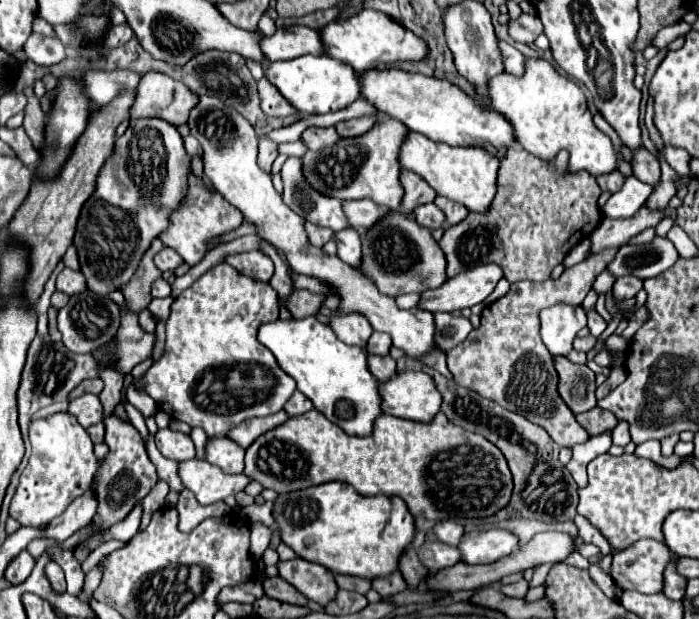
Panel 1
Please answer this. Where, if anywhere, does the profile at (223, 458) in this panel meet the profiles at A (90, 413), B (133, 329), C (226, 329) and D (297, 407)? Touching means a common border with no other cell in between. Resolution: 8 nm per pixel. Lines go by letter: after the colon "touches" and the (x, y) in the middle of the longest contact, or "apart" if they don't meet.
A: apart
B: apart
C: touches (217, 436)
D: apart

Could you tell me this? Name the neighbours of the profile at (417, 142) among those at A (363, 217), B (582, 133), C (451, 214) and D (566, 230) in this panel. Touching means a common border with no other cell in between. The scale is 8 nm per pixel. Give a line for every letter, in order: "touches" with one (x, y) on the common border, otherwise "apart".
A: apart
B: apart
C: touches (454, 201)
D: touches (495, 193)

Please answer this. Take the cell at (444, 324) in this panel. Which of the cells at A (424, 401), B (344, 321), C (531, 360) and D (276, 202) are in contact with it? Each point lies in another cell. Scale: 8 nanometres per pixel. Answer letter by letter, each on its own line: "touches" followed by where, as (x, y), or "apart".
A: apart
B: apart
C: touches (460, 342)
D: touches (435, 332)

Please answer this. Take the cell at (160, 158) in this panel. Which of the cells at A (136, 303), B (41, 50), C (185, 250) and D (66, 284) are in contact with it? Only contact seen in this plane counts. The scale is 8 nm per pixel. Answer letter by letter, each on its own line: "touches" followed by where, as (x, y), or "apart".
A: touches (139, 262)
B: apart
C: touches (179, 205)
D: touches (84, 278)

